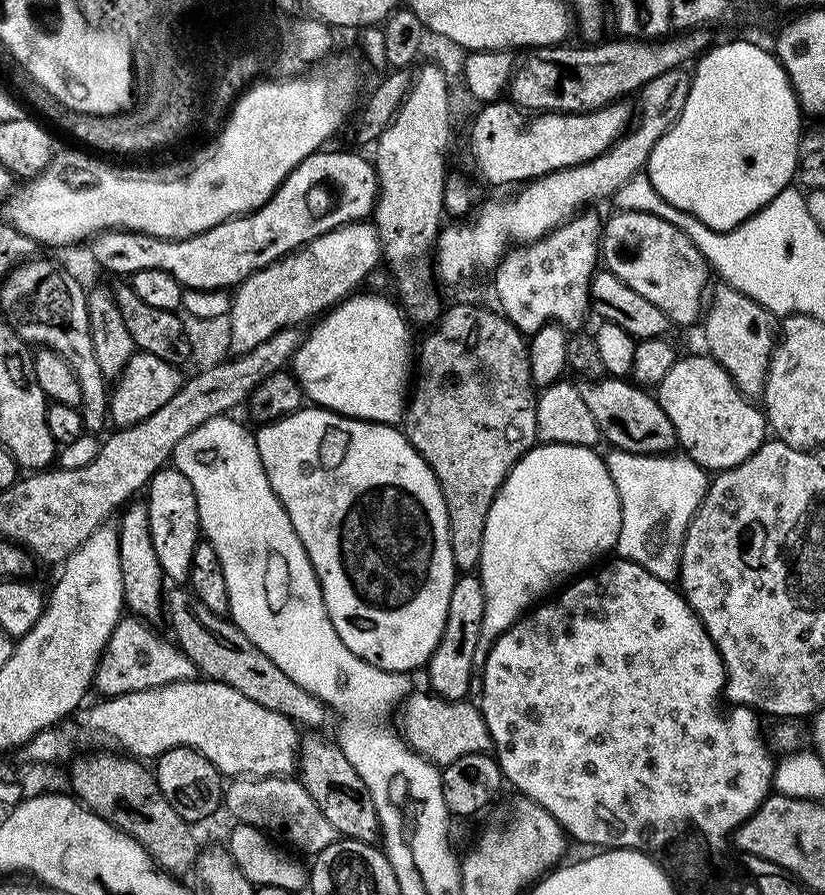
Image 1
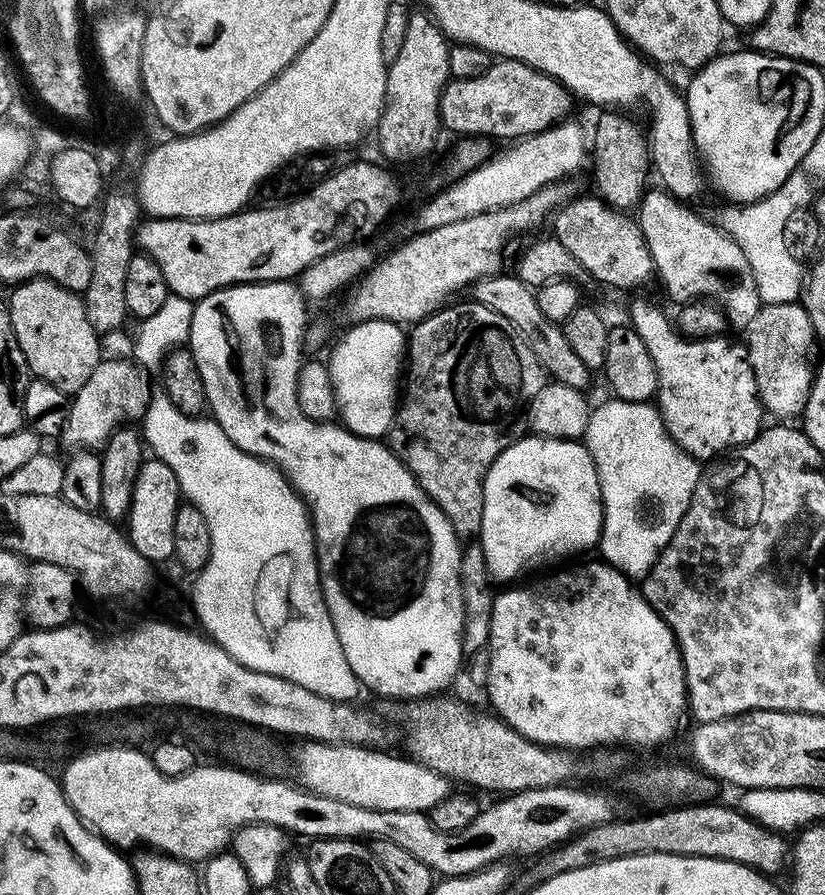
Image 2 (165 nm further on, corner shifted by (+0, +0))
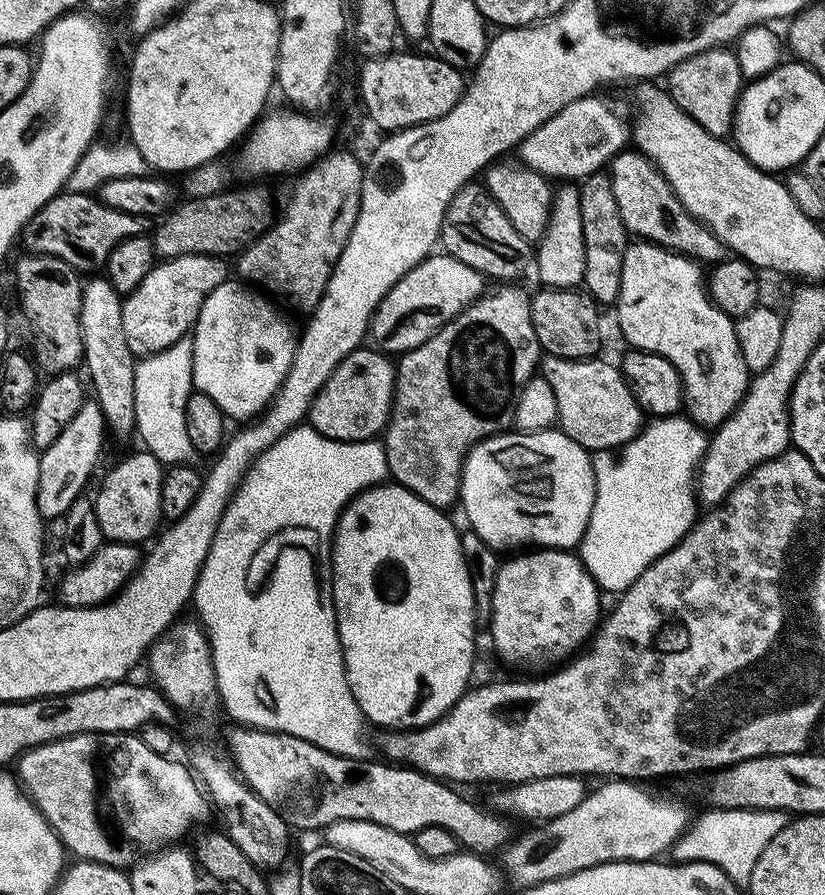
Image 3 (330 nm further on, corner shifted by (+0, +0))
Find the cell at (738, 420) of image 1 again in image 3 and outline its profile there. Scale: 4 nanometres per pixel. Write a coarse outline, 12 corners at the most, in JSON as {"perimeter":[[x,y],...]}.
{"perimeter":[[629,243],[614,305],[633,349],[673,364],[715,430],[750,373],[706,272]]}

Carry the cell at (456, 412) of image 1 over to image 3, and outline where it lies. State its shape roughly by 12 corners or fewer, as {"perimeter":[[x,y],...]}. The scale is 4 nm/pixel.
{"perimeter":[[500,286],[396,364],[389,477],[448,510],[542,349]]}

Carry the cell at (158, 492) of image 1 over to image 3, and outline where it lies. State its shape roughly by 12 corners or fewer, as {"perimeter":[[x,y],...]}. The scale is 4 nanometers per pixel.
{"perimeter":[[147,450],[94,492],[105,541],[143,545],[162,524],[166,468]]}

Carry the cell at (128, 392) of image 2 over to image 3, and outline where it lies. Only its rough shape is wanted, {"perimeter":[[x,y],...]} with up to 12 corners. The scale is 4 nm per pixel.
{"perimeter":[[85,399],[39,453],[40,519],[59,521],[85,491],[106,425]]}

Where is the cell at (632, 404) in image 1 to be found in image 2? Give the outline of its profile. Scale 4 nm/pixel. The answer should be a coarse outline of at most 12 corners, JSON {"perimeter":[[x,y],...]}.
{"perimeter":[[515,274],[487,276],[471,299],[502,314],[555,383],[587,389],[590,370],[563,327]]}

